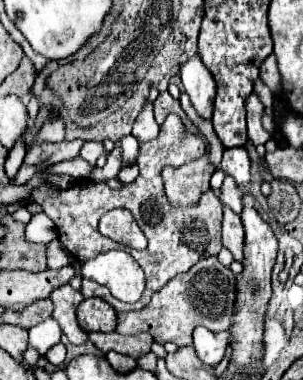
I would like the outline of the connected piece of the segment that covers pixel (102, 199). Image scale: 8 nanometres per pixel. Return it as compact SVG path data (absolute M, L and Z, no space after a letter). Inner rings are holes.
M170 114L160 126L158 138L140 144L138 158L136 158L140 174L132 184L122 186L122 188L110 188L106 182L76 180L68 189L51 192L49 183L45 183L34 188L26 198L22 198L22 202L24 204L36 202L44 208L46 215L54 220L58 228L60 242L76 260L90 260L102 252L120 250L122 248L120 244L106 240L98 232L98 218L112 208L128 208L148 238L146 250L128 248L128 252L134 256L134 260L142 266L146 274L146 290L142 298L136 302L136 310L140 310L148 306L152 294L158 292L162 286L166 286L176 274L188 272L198 260L216 256L222 248L222 242L220 242L222 202L214 196L214 192L208 190L200 196L196 204L178 208L168 202L166 192L164 192L164 182L162 182L162 168L180 167L190 160L200 158L205 152L206 144L202 142L202 138L188 134L184 130L182 120L176 114Z

